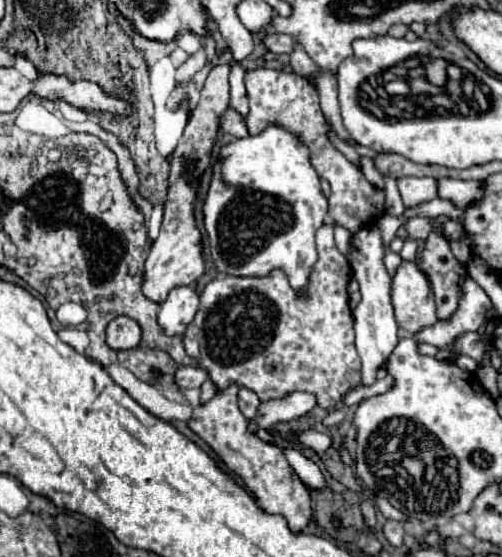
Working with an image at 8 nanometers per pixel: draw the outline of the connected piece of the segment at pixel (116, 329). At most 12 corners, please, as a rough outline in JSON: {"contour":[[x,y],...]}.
{"contour":[[118,316],[108,324],[106,344],[132,350],[140,342],[140,326]]}

